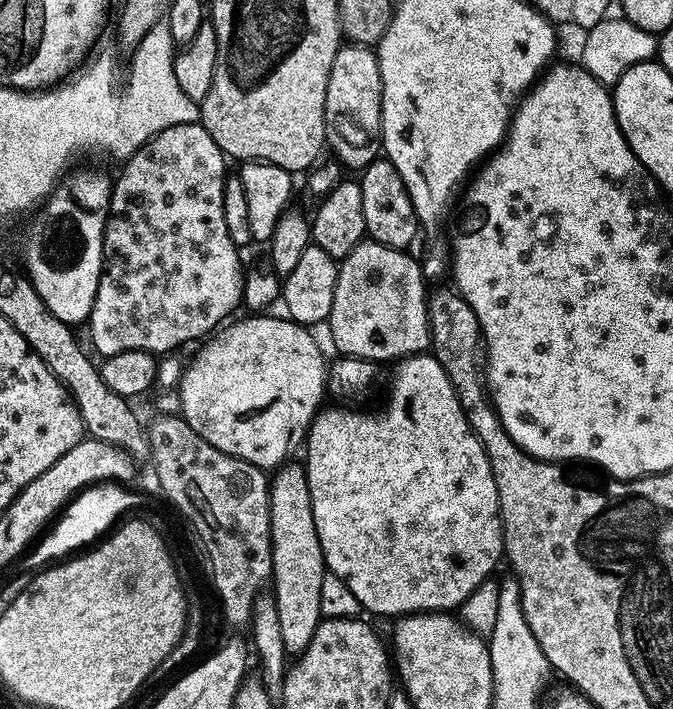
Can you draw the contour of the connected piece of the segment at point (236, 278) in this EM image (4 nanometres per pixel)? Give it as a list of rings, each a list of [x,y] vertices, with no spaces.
[[[197,122],[186,126],[174,126],[170,130],[158,134],[145,148],[137,150],[121,167],[124,169],[121,170],[120,177],[115,177],[112,186],[112,201],[108,207],[108,225],[104,231],[104,273],[98,286],[98,298],[94,302],[92,318],[86,325],[86,331],[92,335],[92,344],[96,347],[95,355],[97,357],[107,358],[127,352],[172,354],[180,350],[176,348],[190,343],[191,340],[201,339],[200,341],[203,341],[205,338],[211,337],[221,325],[231,321],[237,315],[237,313],[235,314],[236,307],[239,309],[244,303],[246,268],[245,265],[240,265],[241,249],[237,248],[230,238],[230,230],[226,230],[224,182],[230,172],[227,163],[229,164],[229,161],[218,146],[218,142],[214,142],[214,138],[210,138],[203,123]]]

